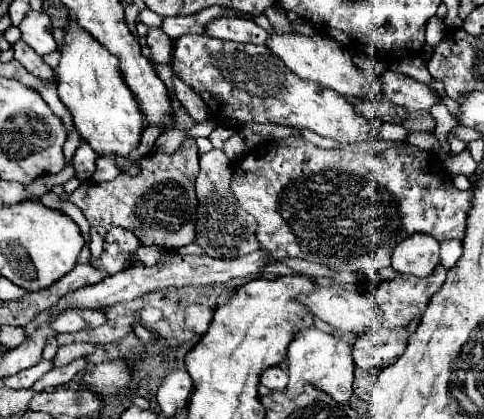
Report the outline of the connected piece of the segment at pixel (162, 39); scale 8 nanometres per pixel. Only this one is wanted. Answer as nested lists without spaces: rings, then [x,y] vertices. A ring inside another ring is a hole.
[[[150,27],[146,37],[150,47],[150,59],[158,65],[168,65],[172,61],[172,39],[158,27]]]

